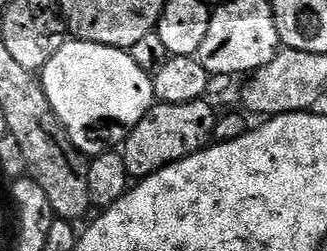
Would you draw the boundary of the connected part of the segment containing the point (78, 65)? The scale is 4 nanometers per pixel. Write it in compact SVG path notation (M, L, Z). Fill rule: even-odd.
M83 39L68 41L48 61L48 65L40 72L42 88L56 113L56 117L66 130L66 135L72 141L72 145L83 155L93 157L102 155L105 151L117 148L125 143L126 136L134 126L154 106L154 80L136 61L132 61L129 50L121 47L109 47L108 45L96 45L86 43Z

